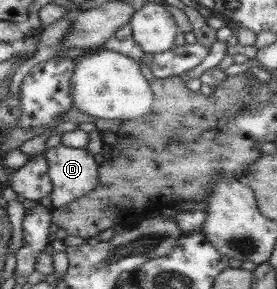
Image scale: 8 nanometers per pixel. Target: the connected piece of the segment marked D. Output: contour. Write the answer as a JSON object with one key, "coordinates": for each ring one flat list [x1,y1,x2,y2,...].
{"coordinates":[[56,146,44,152,54,188,53,209,68,206,92,192,99,183,99,165,85,147]]}

